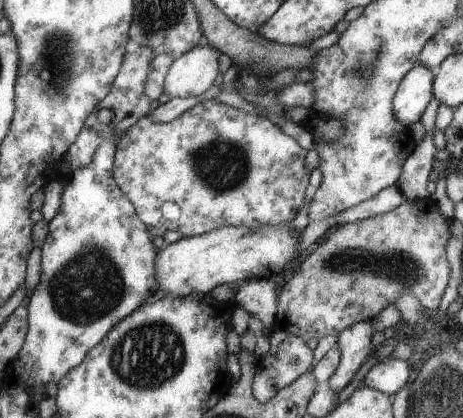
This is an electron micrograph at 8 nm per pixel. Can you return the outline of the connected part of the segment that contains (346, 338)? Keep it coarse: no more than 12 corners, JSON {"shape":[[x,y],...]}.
{"shape":[[373,323],[336,336],[340,362],[328,381],[339,393],[373,355]]}

